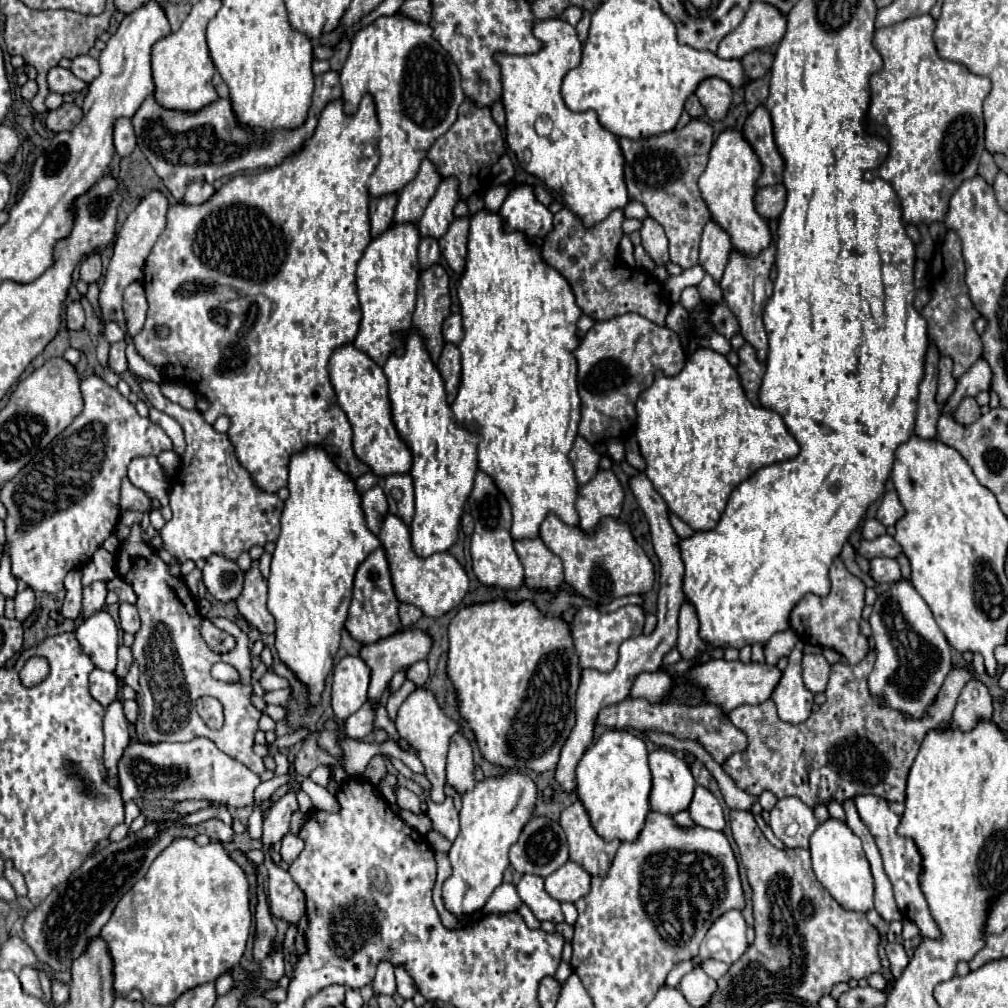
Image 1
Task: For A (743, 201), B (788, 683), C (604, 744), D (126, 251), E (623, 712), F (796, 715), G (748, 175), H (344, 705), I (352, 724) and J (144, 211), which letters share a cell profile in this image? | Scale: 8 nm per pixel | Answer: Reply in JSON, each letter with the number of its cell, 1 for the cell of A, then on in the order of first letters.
{"A":1,"B":2,"C":3,"D":4,"E":5,"F":2,"G":1,"H":6,"I":7,"J":4}

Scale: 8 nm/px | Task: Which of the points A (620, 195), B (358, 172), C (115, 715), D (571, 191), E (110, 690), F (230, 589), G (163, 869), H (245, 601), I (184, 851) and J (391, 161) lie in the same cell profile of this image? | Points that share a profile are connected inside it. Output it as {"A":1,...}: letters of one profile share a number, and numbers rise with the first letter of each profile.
{"A":1,"B":2,"C":3,"D":1,"E":4,"F":5,"G":6,"H":7,"I":6,"J":8}

